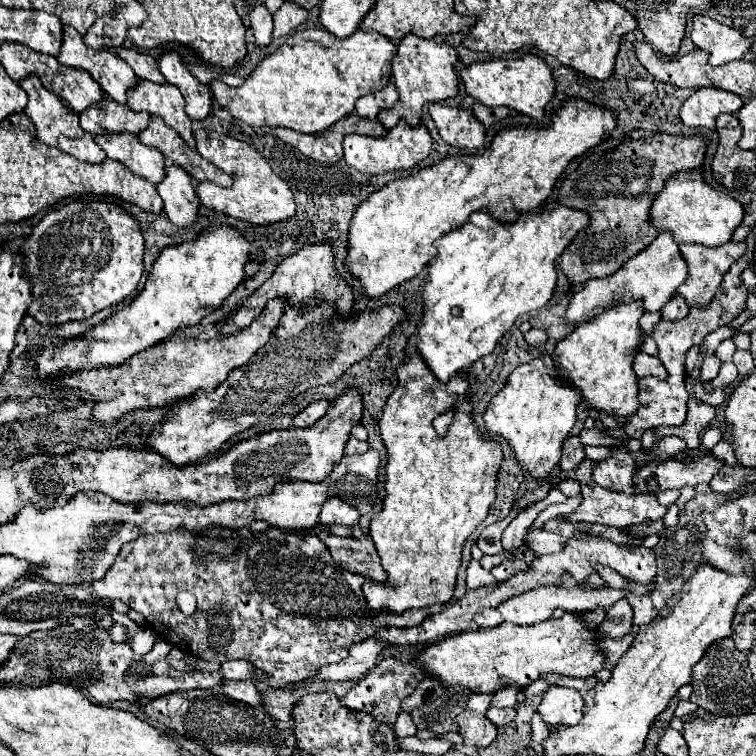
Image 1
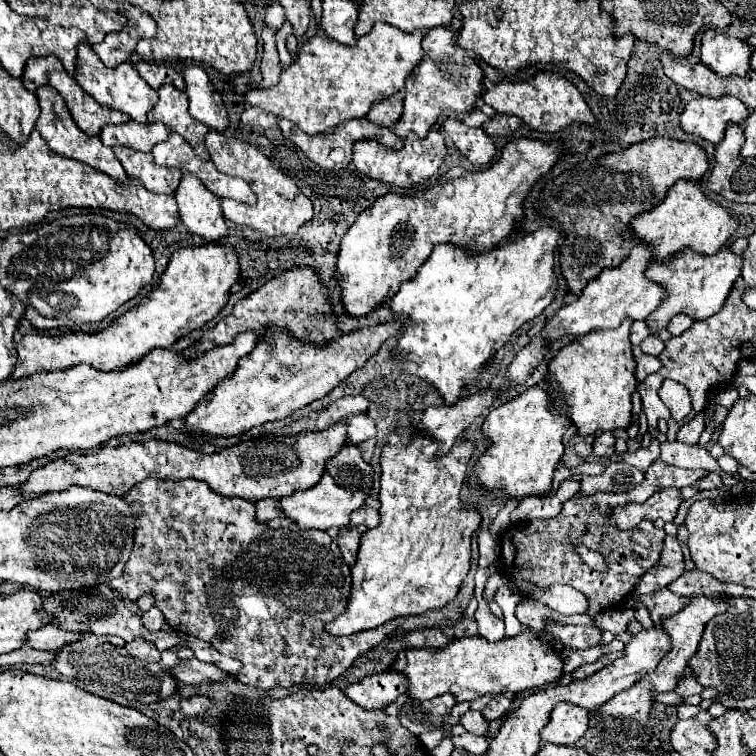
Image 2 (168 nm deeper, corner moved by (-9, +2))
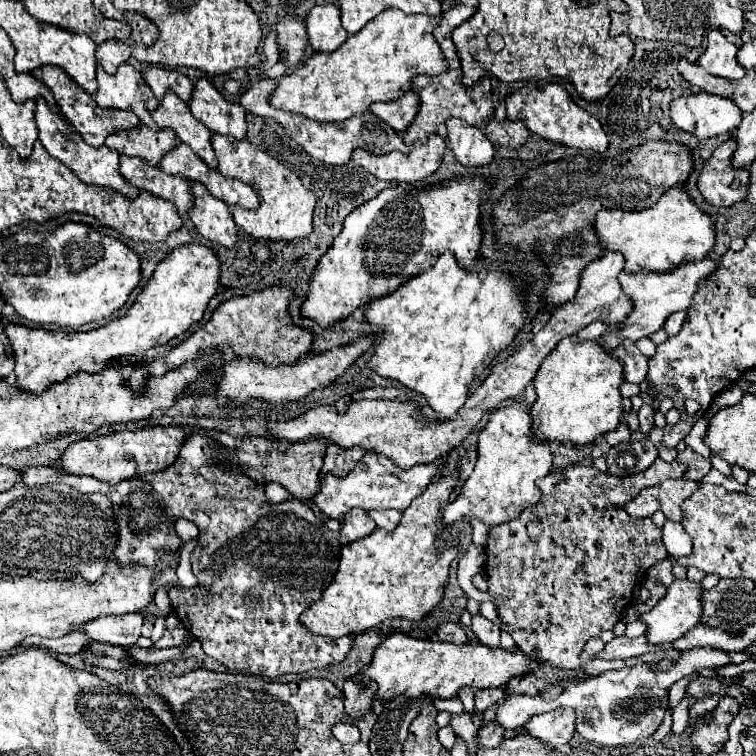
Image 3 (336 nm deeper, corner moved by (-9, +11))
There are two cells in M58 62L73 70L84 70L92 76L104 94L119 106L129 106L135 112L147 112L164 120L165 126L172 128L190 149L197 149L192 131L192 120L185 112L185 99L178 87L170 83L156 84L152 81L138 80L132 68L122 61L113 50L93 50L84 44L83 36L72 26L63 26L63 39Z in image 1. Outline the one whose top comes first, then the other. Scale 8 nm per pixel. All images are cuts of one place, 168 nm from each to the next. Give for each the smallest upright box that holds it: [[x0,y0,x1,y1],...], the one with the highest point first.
[[57,26,138,106],[127,80,197,149]]

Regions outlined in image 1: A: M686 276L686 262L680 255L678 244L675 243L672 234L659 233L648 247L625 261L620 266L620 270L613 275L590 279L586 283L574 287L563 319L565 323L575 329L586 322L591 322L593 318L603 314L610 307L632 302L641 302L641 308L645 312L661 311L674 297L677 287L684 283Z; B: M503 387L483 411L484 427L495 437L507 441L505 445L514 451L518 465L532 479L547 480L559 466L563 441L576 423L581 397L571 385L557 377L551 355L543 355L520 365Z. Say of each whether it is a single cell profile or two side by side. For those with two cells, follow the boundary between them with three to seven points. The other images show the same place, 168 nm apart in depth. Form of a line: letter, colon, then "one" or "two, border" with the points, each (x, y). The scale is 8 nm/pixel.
A: one
B: one

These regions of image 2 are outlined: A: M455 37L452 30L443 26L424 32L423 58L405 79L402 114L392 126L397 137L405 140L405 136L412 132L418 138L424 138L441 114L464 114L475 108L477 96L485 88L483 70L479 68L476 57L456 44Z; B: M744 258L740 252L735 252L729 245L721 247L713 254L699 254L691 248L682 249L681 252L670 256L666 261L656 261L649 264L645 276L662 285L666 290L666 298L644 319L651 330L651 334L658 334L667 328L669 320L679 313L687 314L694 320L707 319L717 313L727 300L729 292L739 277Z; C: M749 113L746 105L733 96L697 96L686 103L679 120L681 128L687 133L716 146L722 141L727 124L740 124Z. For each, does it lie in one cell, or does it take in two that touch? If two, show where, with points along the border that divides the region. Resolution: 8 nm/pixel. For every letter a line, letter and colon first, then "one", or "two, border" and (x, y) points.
A: one
B: one
C: one

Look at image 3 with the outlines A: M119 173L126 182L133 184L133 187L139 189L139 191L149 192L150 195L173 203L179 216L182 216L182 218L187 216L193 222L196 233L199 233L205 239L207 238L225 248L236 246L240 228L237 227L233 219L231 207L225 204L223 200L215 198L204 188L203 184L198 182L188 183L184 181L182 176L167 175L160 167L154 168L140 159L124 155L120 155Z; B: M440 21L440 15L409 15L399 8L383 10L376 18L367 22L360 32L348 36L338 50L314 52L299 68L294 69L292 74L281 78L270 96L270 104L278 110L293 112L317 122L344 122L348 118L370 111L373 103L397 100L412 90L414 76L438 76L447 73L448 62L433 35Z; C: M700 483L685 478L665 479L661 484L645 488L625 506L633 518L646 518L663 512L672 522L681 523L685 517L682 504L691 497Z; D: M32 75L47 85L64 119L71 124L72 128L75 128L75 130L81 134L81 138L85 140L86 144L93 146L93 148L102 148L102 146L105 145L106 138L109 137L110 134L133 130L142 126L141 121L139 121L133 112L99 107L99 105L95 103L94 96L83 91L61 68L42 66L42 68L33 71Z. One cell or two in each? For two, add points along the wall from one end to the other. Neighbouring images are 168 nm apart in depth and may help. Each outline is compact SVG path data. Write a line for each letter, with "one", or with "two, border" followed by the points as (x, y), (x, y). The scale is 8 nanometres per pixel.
A: two, border (191, 183), (190, 192), (193, 205), (188, 210), (187, 215)
B: one
C: one
D: one

